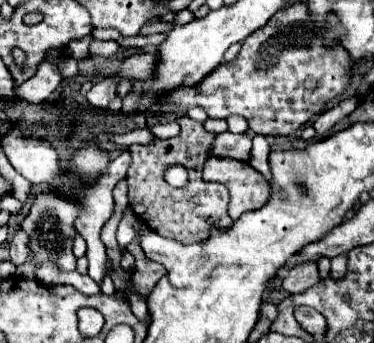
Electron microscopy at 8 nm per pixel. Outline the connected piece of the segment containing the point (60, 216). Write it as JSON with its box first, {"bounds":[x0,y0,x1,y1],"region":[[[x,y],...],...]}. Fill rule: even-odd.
{"bounds":[16,192,78,278],"region":[[[44,192],[42,196],[38,196],[34,200],[34,206],[30,210],[30,214],[22,220],[22,230],[30,236],[30,248],[34,254],[34,264],[26,262],[22,266],[16,268],[16,274],[24,276],[24,278],[34,278],[36,268],[46,262],[52,260],[60,266],[60,270],[74,270],[76,268],[76,258],[72,254],[72,238],[76,234],[76,230],[72,228],[72,220],[78,214],[78,206],[74,202],[66,202],[64,198],[58,198],[54,192]]]}

